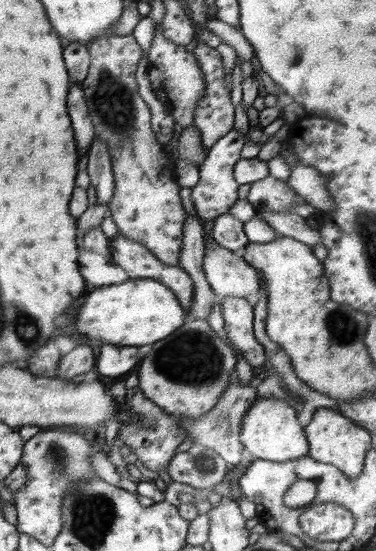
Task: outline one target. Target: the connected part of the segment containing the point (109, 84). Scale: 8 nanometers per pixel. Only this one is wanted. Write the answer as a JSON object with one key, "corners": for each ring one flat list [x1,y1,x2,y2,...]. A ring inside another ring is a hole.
{"corners":[[108,34,90,44,89,70,81,87,94,125,95,138,104,140,111,158,114,196,109,210,119,234,145,246,158,260,170,266,180,264,186,211,182,207,180,185,175,176,162,178,168,170,169,155,156,140,151,128,151,112,138,93,135,72,140,64,141,48,130,35]]}

